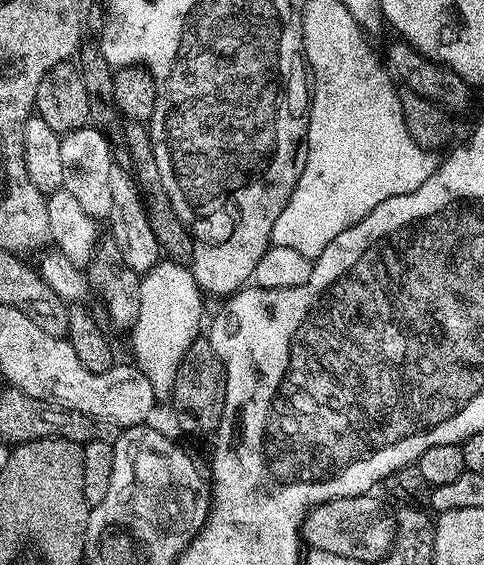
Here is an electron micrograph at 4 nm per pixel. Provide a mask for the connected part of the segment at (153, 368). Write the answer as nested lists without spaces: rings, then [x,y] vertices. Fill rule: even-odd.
[[[162,259],[156,263],[154,269],[141,276],[138,321],[133,323],[130,334],[132,334],[132,347],[137,359],[135,362],[146,378],[152,375],[149,381],[158,397],[166,397],[171,394],[181,361],[184,360],[190,345],[199,338],[200,332],[198,331],[202,321],[202,298],[204,298],[203,294],[191,268],[183,263]]]

